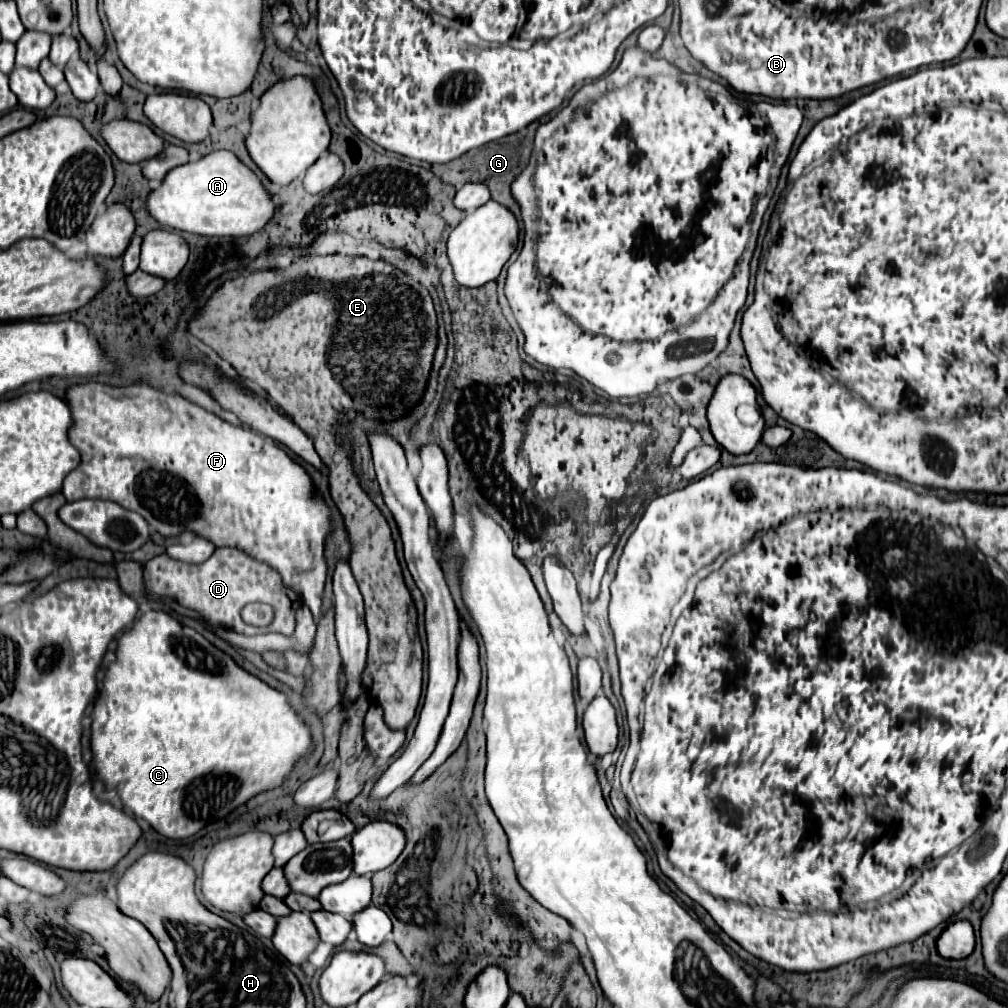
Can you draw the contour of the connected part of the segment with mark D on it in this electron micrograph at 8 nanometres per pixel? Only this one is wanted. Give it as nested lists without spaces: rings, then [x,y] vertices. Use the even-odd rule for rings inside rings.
[[[233,547],[215,549],[215,553],[205,563],[199,563],[199,565],[187,565],[163,553],[147,561],[143,569],[143,579],[145,579],[145,587],[151,599],[171,597],[179,605],[199,611],[213,625],[221,625],[225,629],[233,629],[243,635],[259,635],[259,633],[277,631],[289,637],[295,631],[295,609],[299,605],[299,597],[283,587],[281,577],[269,565],[247,557],[239,549],[233,549]],[[255,601],[269,603],[273,607],[275,617],[271,625],[253,627],[253,625],[243,623],[239,611],[247,603],[255,603]]]

